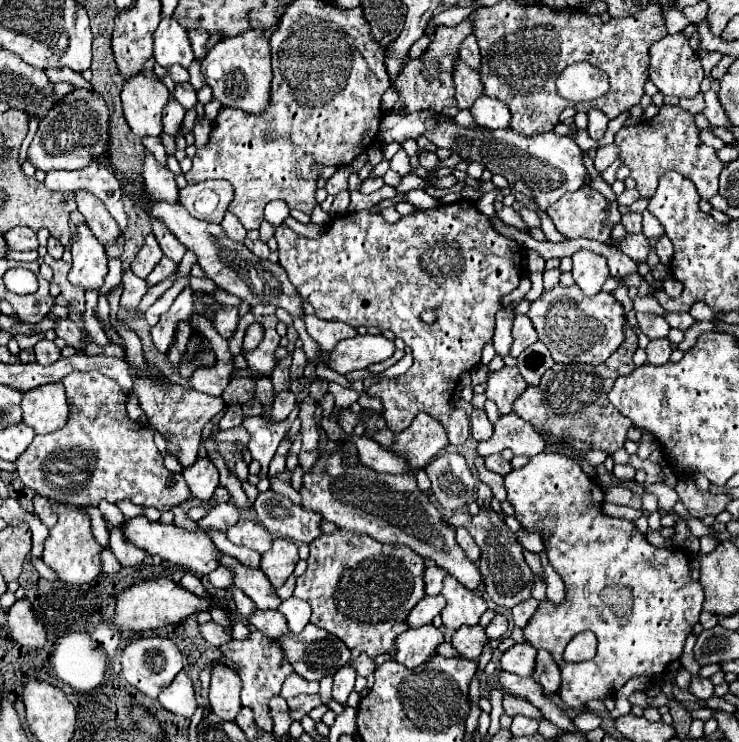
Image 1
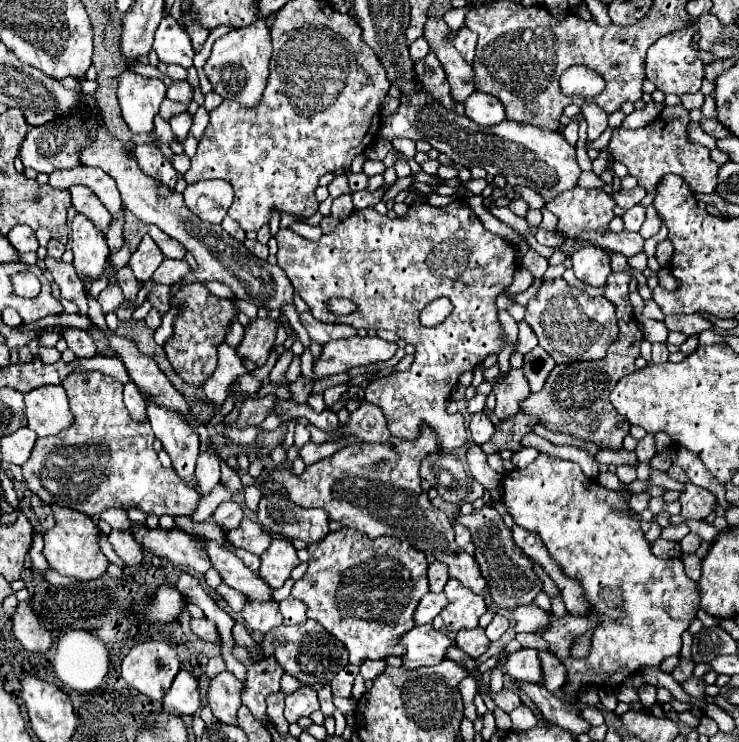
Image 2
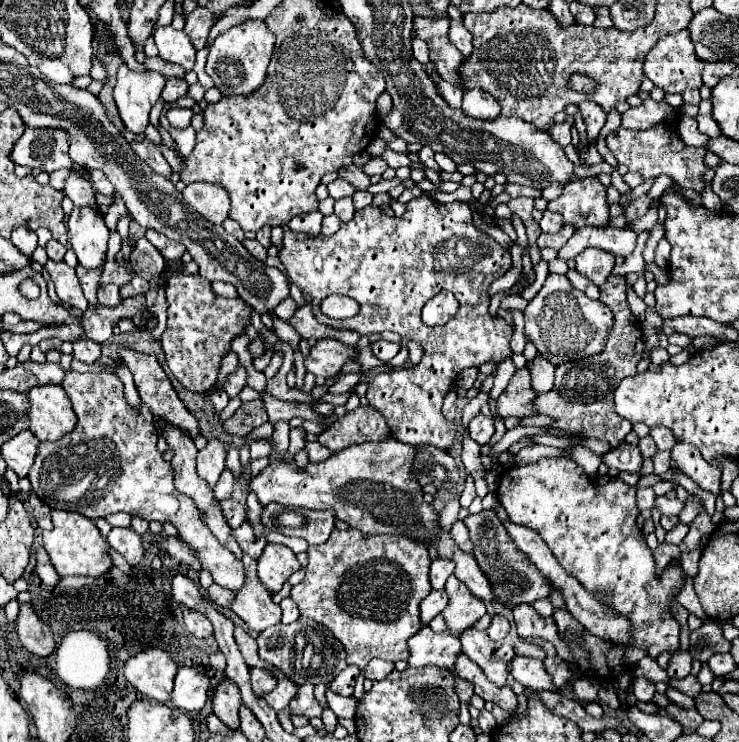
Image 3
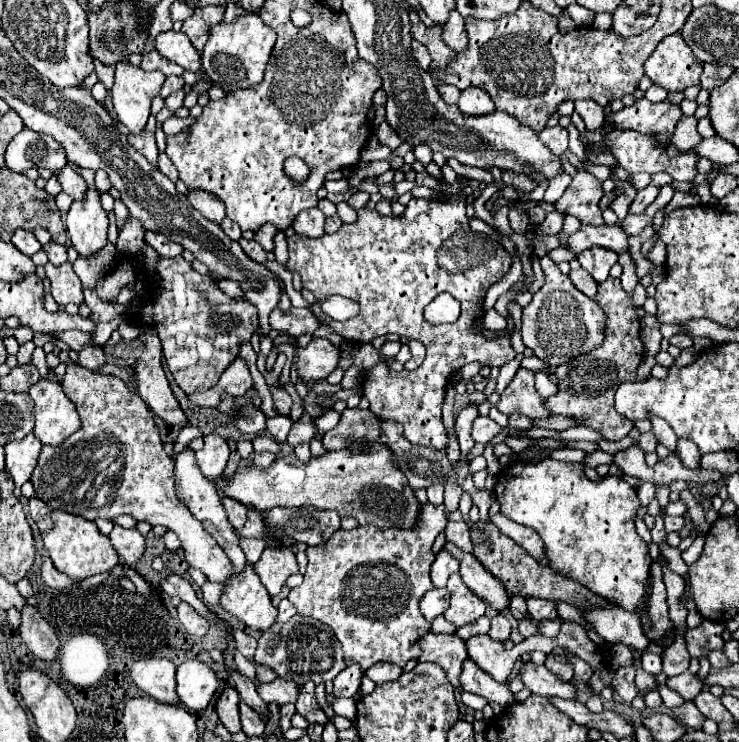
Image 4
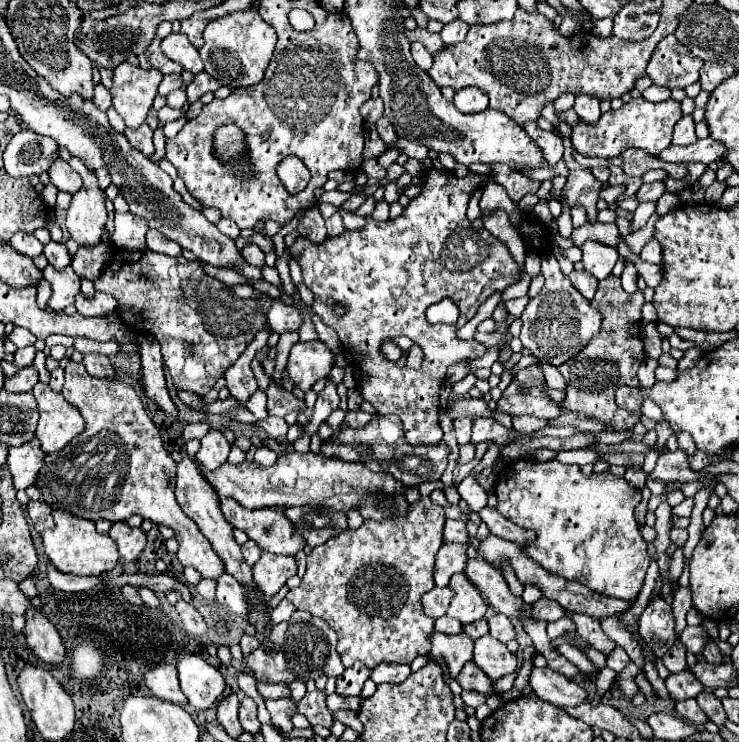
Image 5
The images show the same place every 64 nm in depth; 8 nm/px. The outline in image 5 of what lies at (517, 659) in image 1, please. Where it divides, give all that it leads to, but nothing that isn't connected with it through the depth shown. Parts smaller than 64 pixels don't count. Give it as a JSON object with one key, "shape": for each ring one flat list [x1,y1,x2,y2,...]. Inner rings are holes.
{"shape":[[532,668,530,686,542,702,548,702,560,710,578,706,588,698,586,690,580,684,568,680,566,676,560,676,552,668]]}

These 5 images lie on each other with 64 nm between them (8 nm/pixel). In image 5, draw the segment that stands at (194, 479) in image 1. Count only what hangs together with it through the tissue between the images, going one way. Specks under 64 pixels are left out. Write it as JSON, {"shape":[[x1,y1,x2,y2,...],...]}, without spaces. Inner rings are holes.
{"shape":[[210,430,202,440,200,440,200,450,194,456,196,464,204,464,206,468,218,468,220,464,226,462,230,452,230,442,224,438,222,432]]}

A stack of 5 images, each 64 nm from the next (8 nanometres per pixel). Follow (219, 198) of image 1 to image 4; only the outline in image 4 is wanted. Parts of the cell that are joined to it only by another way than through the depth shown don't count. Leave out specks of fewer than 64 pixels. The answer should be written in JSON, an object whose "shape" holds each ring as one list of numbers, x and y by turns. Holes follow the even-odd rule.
{"shape":[[190,192,188,202,200,210,202,216,206,216,208,220,220,224,224,220,224,204,220,204,220,200,212,200,212,196,204,196,204,192]]}

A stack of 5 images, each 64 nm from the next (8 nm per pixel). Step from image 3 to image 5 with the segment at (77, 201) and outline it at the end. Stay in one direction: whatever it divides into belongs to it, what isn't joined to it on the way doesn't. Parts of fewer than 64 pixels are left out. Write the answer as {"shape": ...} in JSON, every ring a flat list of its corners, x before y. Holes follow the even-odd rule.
{"shape":[[60,156,48,168,48,176,50,176,50,182,56,184,58,190,72,194,72,192,76,192,76,188,80,188,80,176]]}

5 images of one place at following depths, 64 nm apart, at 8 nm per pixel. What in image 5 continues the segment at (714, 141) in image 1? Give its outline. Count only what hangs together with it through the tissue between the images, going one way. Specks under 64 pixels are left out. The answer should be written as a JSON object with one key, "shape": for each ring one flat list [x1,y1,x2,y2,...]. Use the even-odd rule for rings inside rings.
{"shape":[[682,116,682,120,678,122,678,126,674,128,674,140,672,144,692,144,696,142,696,134,694,134,694,120,692,116]]}

